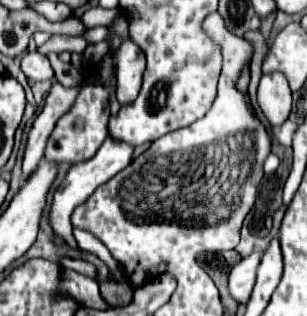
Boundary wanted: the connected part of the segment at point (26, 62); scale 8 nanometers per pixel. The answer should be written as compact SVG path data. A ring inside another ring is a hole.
M39 51L25 53L21 57L21 71L27 75L29 81L53 79L53 69L49 65L49 59L45 55L41 55Z

